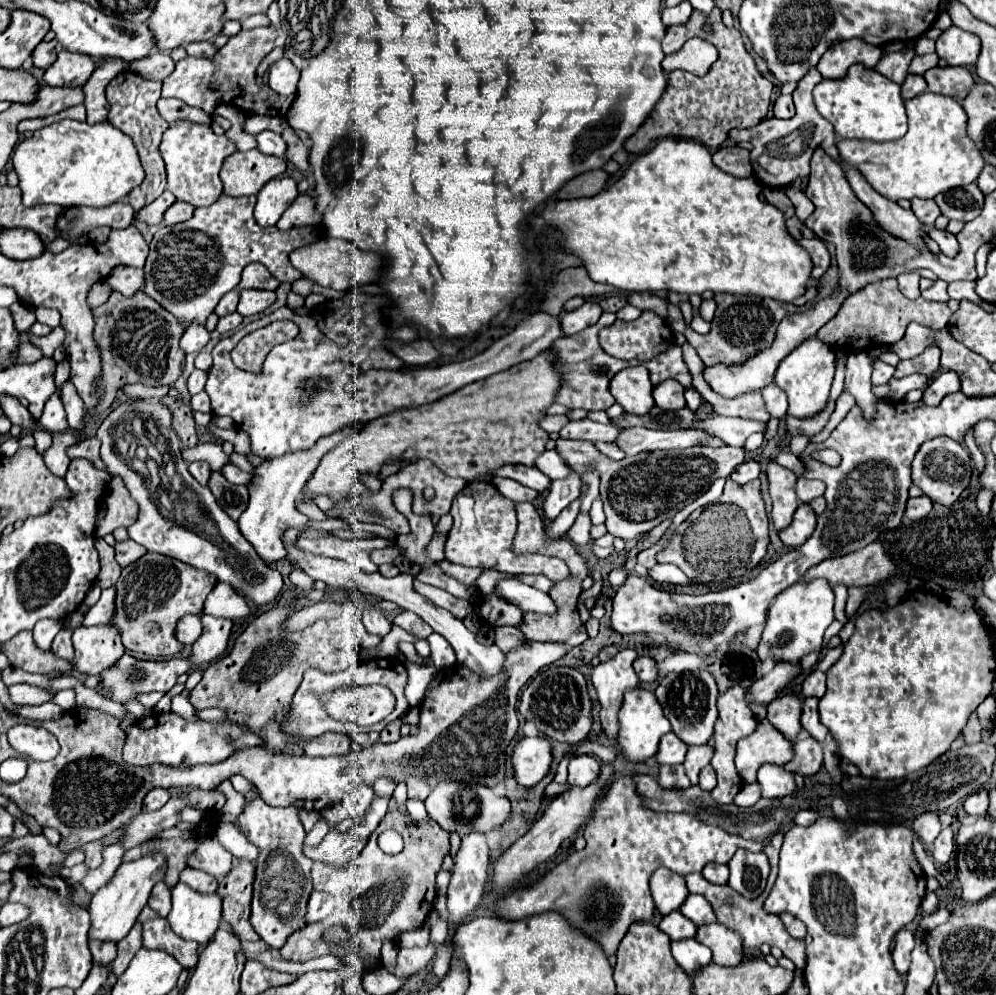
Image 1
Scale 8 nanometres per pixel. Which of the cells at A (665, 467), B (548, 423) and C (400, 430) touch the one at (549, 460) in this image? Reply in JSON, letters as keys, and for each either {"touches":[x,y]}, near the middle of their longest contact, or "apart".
{"A":{"touches":[563,459]},"B":"apart","C":{"touches":[537,457]}}

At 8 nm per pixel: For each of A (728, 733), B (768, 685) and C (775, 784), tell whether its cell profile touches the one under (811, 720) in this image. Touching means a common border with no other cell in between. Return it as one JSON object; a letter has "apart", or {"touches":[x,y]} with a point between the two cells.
{"A":"apart","B":"apart","C":"apart"}

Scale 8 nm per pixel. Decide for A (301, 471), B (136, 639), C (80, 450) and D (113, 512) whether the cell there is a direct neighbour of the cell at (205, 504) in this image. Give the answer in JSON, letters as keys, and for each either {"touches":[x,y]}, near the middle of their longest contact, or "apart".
{"A":{"touches":[251,545]},"B":{"touches":[185,563]},"C":{"touches":[100,454]},"D":{"touches":[131,496]}}

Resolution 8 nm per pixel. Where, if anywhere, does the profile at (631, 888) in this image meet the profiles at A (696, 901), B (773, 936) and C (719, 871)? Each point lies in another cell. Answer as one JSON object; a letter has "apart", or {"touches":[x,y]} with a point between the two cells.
{"A":"apart","B":{"touches":[693,872]},"C":{"touches":[713,862]}}

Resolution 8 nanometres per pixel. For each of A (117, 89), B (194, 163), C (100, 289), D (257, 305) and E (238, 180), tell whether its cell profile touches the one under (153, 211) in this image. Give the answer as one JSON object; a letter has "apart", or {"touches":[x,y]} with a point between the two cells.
{"A":{"touches":[152,202]},"B":{"touches":[172,193]},"C":"apart","D":"apart","E":"apart"}

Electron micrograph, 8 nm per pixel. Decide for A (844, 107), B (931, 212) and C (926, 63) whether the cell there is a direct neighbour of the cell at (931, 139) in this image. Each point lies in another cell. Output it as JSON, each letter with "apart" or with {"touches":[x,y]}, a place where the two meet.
{"A":{"touches":[884,140]},"B":{"touches":[922,198]},"C":"apart"}

